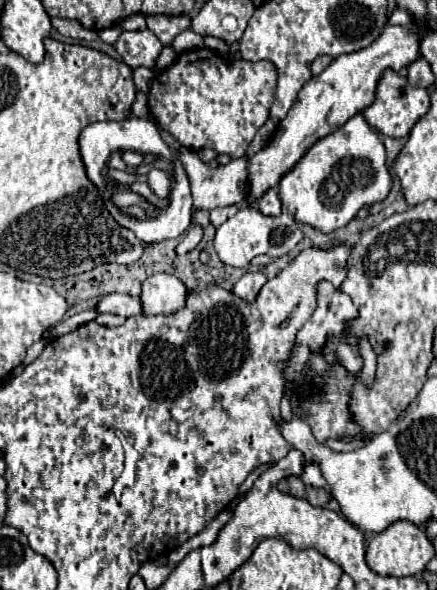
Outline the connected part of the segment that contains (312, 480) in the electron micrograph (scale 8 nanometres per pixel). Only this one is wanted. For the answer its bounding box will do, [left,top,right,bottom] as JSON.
[302,461,326,487]

